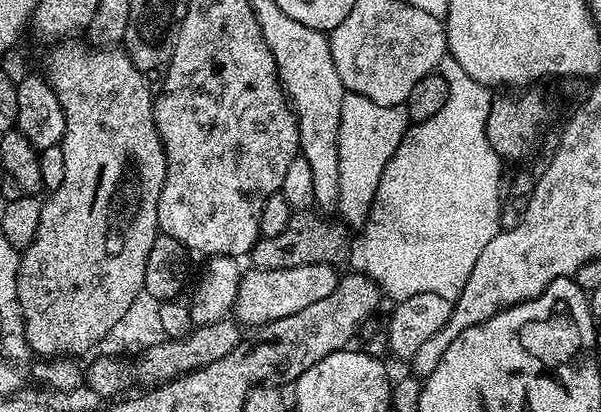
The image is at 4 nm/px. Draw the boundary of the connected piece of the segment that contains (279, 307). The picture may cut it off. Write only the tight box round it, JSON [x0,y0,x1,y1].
[232,263,339,329]

